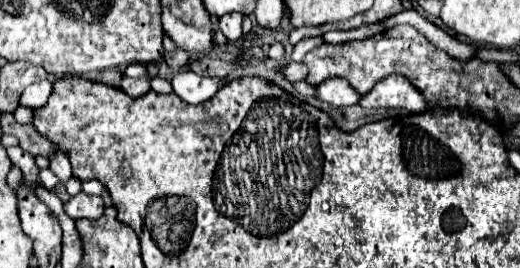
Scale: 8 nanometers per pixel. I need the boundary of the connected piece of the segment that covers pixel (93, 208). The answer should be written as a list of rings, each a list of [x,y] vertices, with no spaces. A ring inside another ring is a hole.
[[[84,192],[72,196],[66,204],[64,204],[64,212],[72,218],[72,220],[80,220],[80,218],[88,218],[88,220],[96,220],[102,216],[104,210],[104,202],[100,196],[86,196]]]

